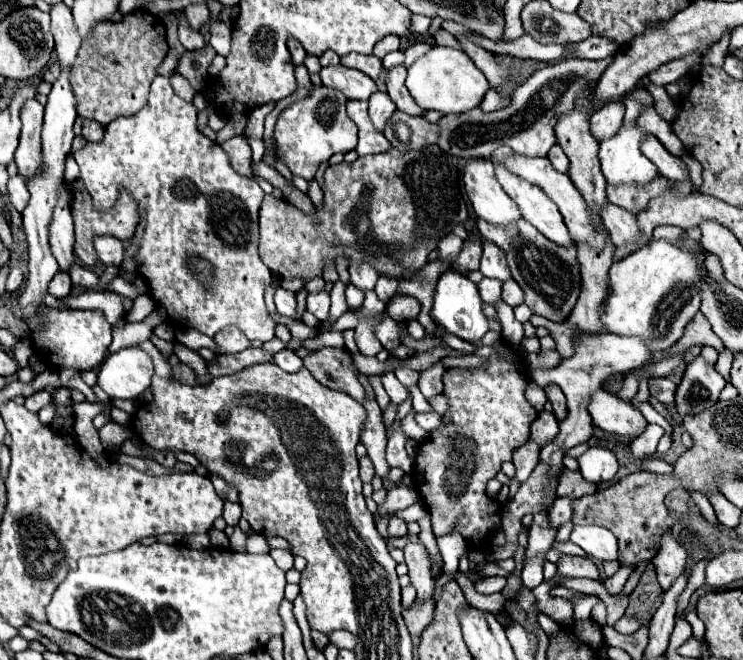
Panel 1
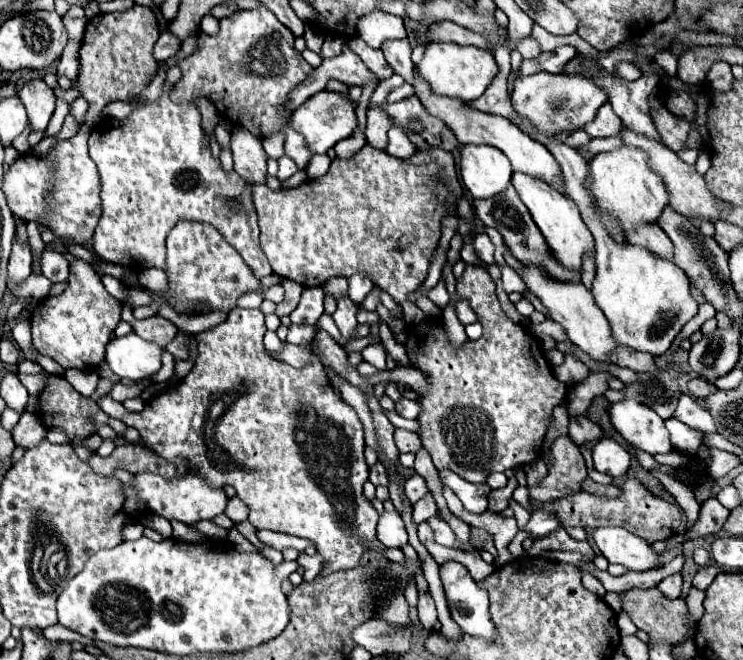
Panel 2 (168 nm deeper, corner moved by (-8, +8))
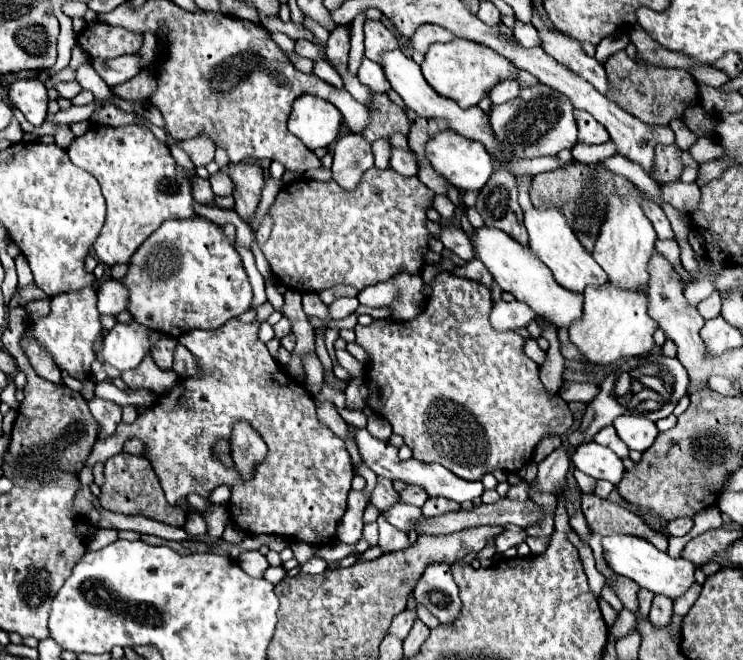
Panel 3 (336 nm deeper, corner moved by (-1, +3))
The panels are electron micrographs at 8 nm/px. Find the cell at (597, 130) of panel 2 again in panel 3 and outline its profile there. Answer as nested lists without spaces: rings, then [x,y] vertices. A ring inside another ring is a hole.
[[[577,110],[577,126],[579,126],[579,142],[583,144],[605,144],[609,142],[609,132],[585,110]]]

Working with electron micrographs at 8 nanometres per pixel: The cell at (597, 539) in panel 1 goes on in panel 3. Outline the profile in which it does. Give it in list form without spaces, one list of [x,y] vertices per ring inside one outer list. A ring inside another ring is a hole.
[[[613,534],[613,536],[603,536],[601,544],[603,544],[605,560],[607,560],[609,568],[615,574],[633,580],[639,586],[643,586],[643,588],[647,588],[647,590],[651,590],[655,594],[665,594],[669,598],[677,598],[677,596],[685,594],[687,588],[693,584],[695,564],[691,564],[685,558],[677,558],[677,560],[671,558],[667,552],[657,550],[645,538],[625,536],[625,534]]]

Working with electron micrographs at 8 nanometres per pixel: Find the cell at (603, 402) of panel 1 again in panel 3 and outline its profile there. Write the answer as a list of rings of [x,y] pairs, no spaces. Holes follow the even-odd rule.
[[[619,416],[613,422],[619,438],[637,452],[645,452],[653,446],[659,430],[655,422],[647,420],[645,416]]]

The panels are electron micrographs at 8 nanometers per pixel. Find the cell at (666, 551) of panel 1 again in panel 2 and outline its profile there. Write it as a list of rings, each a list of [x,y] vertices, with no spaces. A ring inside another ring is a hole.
[[[676,573],[676,575],[672,575],[672,577],[666,577],[666,579],[658,585],[658,589],[664,593],[664,597],[668,597],[668,599],[678,599],[680,593],[682,593],[682,575]]]

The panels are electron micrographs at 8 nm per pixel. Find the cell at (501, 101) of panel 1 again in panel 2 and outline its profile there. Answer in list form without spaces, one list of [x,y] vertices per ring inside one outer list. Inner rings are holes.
[[[540,71],[536,75],[518,77],[514,81],[510,99],[512,99],[514,111],[520,117],[528,119],[540,133],[552,135],[552,137],[564,137],[576,129],[582,129],[588,121],[594,119],[600,105],[606,103],[606,93],[582,75],[576,75],[576,73],[552,75],[552,73]]]

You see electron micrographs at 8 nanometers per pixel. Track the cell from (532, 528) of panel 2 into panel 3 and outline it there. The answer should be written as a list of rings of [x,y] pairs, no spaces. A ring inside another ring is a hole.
[[[505,530],[505,532],[501,532],[501,534],[497,536],[497,540],[495,540],[497,552],[505,552],[505,550],[509,550],[509,548],[525,542],[525,540],[527,540],[527,532],[525,532],[525,530],[519,530],[519,532]]]

